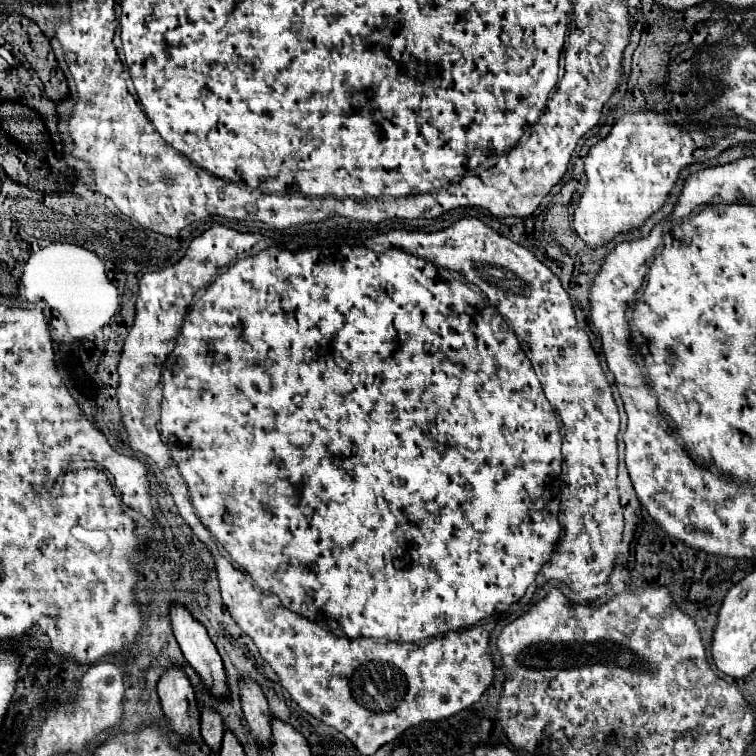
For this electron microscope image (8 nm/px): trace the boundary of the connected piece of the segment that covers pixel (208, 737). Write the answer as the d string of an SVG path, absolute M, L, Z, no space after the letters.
M205 708L205 710L201 712L201 736L203 736L205 744L207 744L215 754L219 754L219 750L221 750L223 734L225 734L225 726L223 726L221 716L219 716L217 712Z

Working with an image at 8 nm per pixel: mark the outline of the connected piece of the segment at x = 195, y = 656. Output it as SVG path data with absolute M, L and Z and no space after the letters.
M181 606L171 608L171 626L185 660L201 676L211 694L217 700L225 700L229 696L227 674L215 644L207 636L207 630Z

